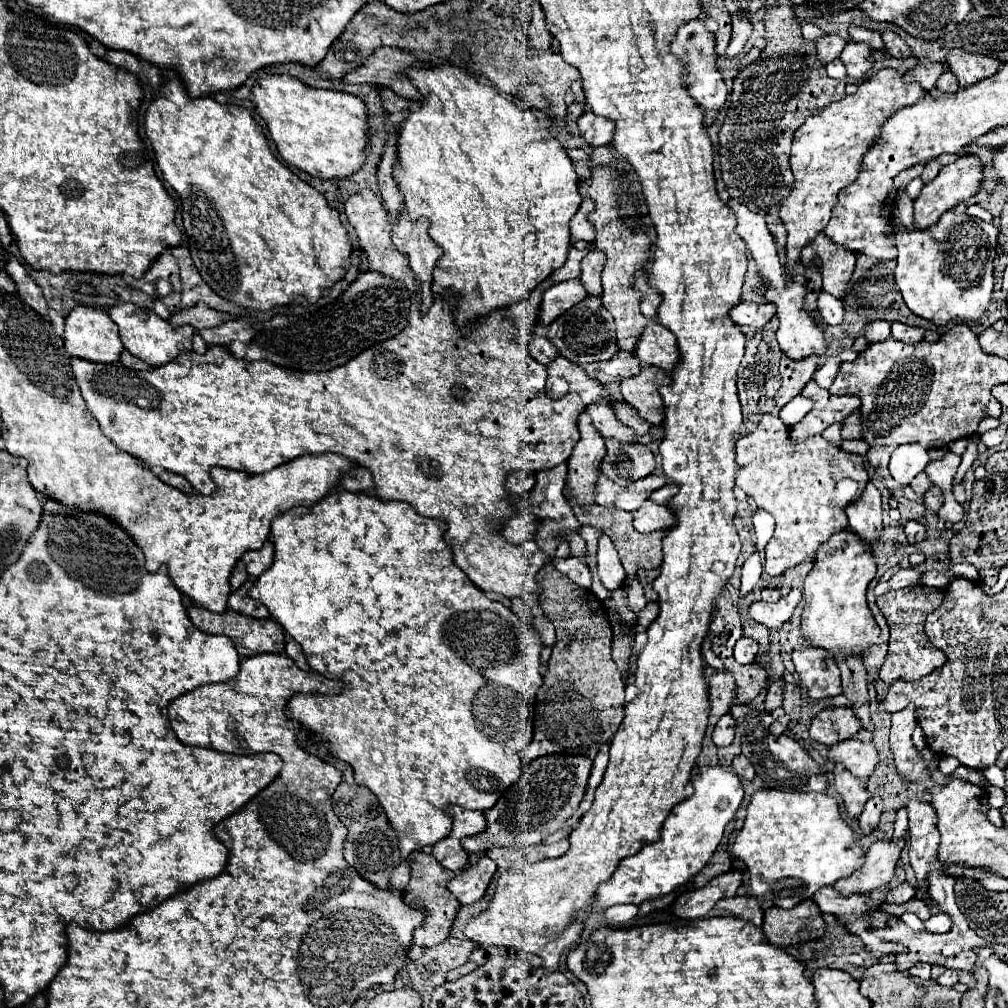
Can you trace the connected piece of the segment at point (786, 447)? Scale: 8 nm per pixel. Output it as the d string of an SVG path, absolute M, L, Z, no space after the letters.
M768 413L750 435L736 441L736 463L740 463L736 485L776 519L776 531L766 545L764 561L764 571L772 577L780 577L786 569L814 557L822 543L836 531L846 529L844 507L858 499L868 485L860 455L832 447L820 435L794 445L788 431L778 415Z

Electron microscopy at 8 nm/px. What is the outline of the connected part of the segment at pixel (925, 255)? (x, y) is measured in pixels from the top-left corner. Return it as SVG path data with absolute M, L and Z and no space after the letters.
M956 211L944 213L940 221L928 229L900 229L896 233L898 265L896 265L894 275L896 275L896 285L904 297L906 307L914 315L926 321L932 321L938 327L944 327L950 321L960 323L960 321L980 319L992 299L992 287L994 287L992 263L998 257L996 239L998 239L998 227L994 227L992 223L974 219L966 213L956 213Z

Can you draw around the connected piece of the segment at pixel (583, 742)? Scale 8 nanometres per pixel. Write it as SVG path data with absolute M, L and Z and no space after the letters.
M552 563L544 567L538 575L542 581L542 593L540 593L540 607L544 615L552 621L556 627L556 639L558 643L552 647L552 657L548 661L548 671L544 675L544 683L538 689L536 695L536 729L534 737L528 743L528 747L520 753L522 767L526 767L530 761L552 755L552 753L572 753L572 755L584 755L594 759L600 745L608 743L618 725L624 717L624 683L622 675L616 669L616 663L610 657L610 645L612 645L612 627L608 621L608 613L604 603L598 601L598 597L590 589L578 587L574 581L570 581L566 575L562 575Z

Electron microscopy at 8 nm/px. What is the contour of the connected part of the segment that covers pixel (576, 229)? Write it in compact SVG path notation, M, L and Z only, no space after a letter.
M583 200L578 213L572 217L570 221L570 233L572 233L572 243L584 239L588 243L594 241L594 227L588 221L588 213L594 210L594 202L590 200Z

